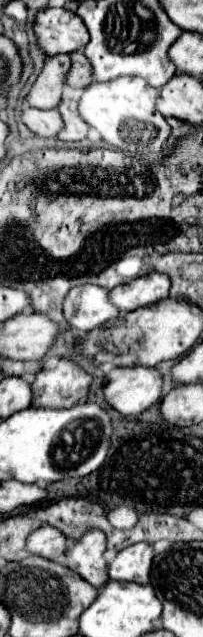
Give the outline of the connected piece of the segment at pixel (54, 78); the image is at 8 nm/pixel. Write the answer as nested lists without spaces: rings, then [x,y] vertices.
[[[68,55],[48,57],[44,71],[40,73],[32,91],[26,97],[30,107],[56,109],[56,105],[60,105],[60,97],[62,97],[62,89],[64,89],[64,77],[68,75],[68,69],[70,69],[70,57]]]

